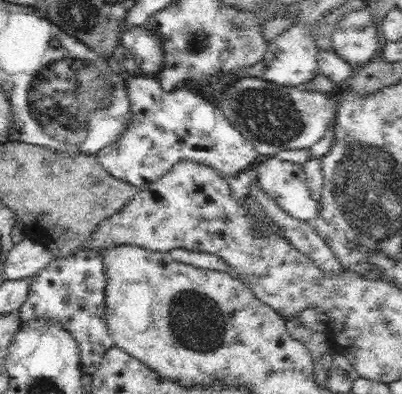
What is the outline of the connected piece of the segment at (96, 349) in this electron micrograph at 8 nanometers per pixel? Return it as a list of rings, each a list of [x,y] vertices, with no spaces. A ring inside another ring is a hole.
[[[84,248],[67,257],[56,257],[30,280],[27,300],[19,310],[22,324],[32,320],[60,322],[72,334],[80,349],[81,373],[91,376],[100,366],[107,350],[115,345],[105,318],[104,288],[106,273],[98,251]]]

